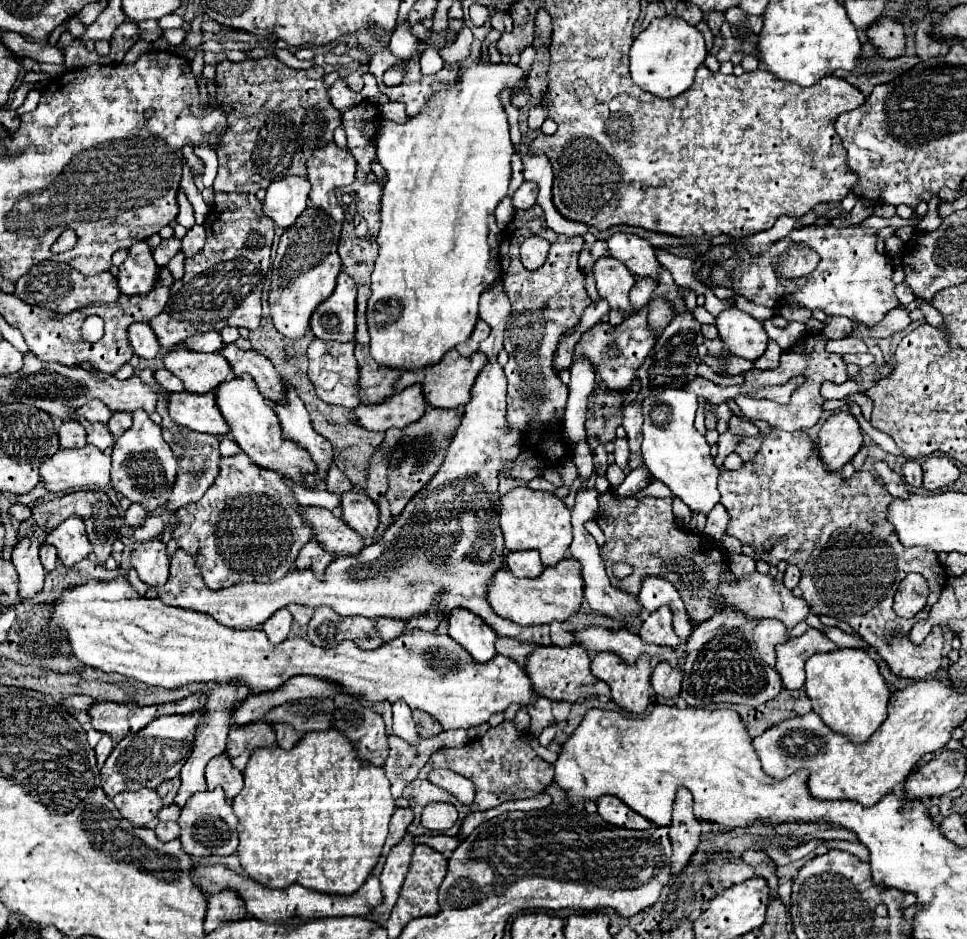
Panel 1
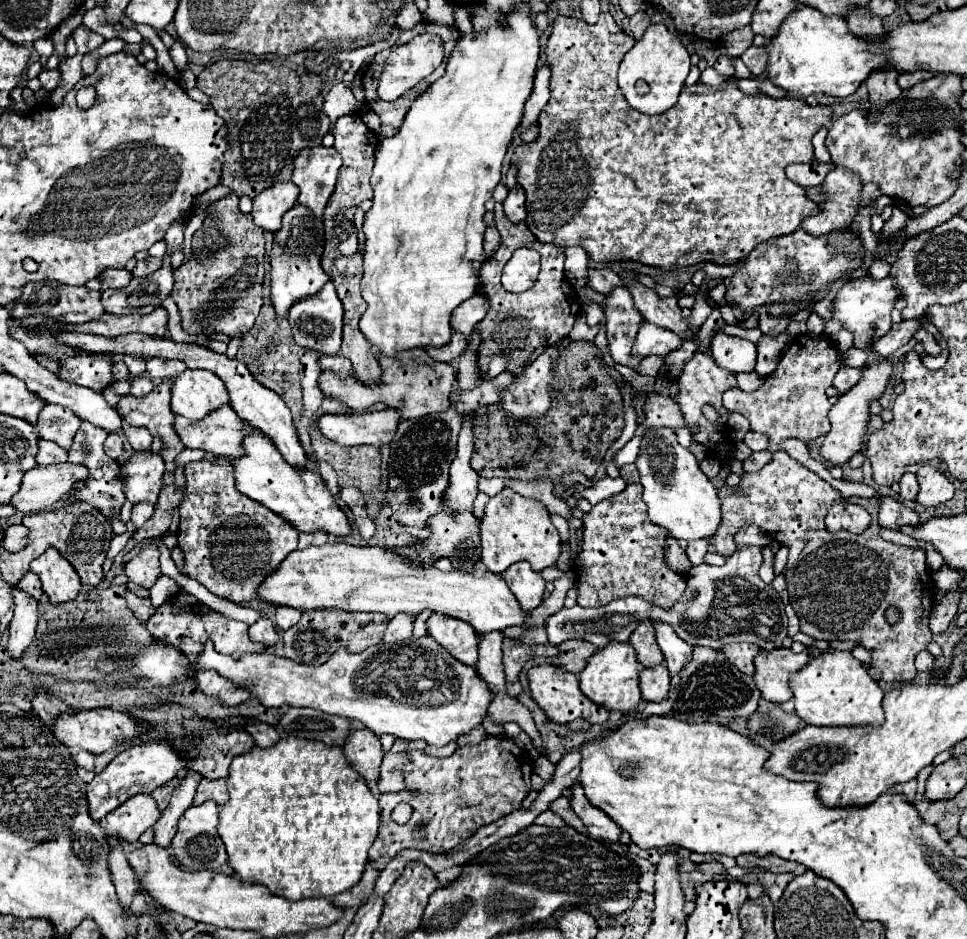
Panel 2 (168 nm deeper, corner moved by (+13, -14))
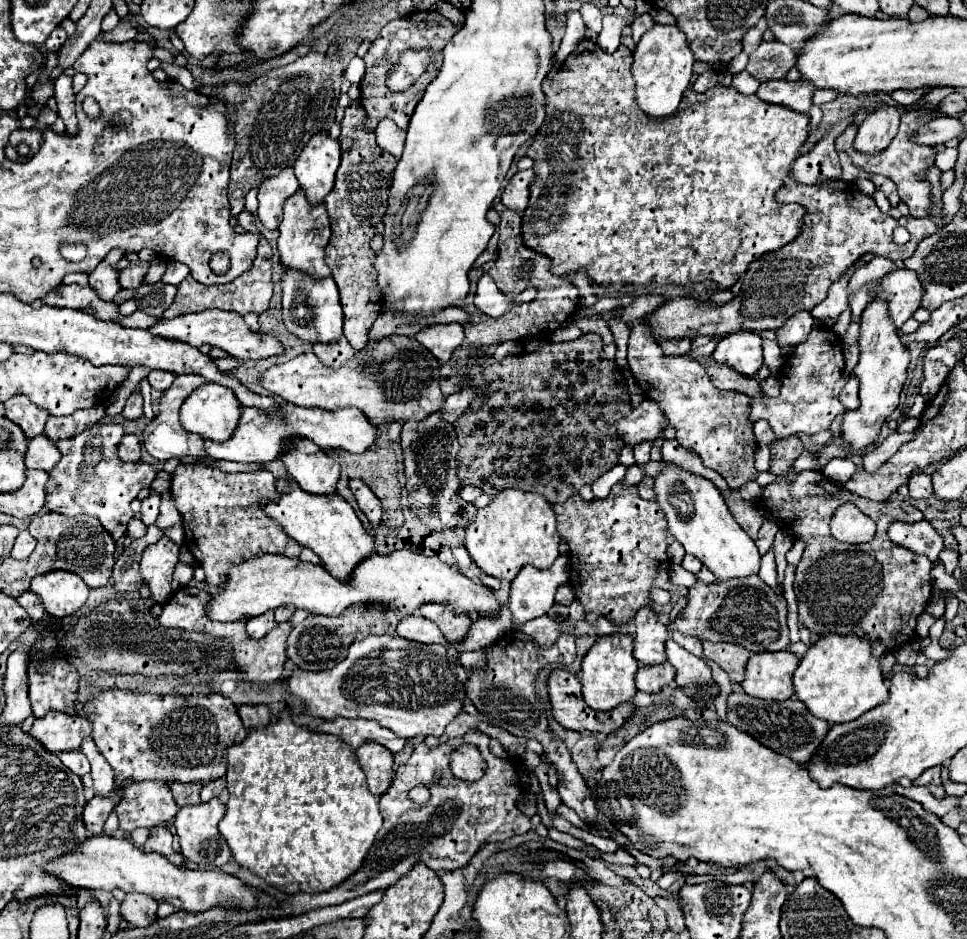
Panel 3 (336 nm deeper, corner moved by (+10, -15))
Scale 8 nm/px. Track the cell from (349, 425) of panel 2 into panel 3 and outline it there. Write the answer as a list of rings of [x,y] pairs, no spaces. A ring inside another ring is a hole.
[[[282,404],[280,408],[264,414],[258,408],[244,408],[240,416],[240,424],[232,436],[224,444],[212,444],[204,440],[206,452],[216,460],[234,460],[234,462],[272,462],[286,452],[292,440],[308,438],[322,450],[340,448],[346,452],[364,452],[372,446],[378,436],[378,428],[368,422],[368,418],[356,408],[338,408],[338,410],[322,410],[322,408],[298,408],[294,404]]]

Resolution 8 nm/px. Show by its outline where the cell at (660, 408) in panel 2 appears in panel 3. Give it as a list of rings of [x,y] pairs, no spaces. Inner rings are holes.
[[[644,400],[628,416],[616,422],[616,434],[624,444],[636,446],[644,440],[656,440],[662,434],[664,422],[664,414],[656,408],[656,402]]]

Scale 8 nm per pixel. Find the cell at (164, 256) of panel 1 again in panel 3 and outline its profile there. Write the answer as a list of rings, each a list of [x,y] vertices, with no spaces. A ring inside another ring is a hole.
[[[138,260],[138,262],[130,264],[128,268],[120,270],[120,274],[118,274],[120,286],[122,288],[138,288],[138,284],[142,284],[142,280],[144,280],[144,274],[148,272],[148,266],[150,266],[148,262]]]

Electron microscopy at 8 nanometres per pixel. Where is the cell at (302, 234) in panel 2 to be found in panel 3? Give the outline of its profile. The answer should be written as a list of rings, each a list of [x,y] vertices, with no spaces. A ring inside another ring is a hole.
[[[300,188],[292,198],[284,202],[284,218],[278,226],[280,238],[278,238],[278,250],[280,250],[280,260],[282,268],[294,268],[308,272],[314,278],[324,278],[330,276],[330,268],[324,262],[324,248],[328,246],[330,240],[330,220],[326,212],[326,204],[310,204],[306,200],[304,190]]]

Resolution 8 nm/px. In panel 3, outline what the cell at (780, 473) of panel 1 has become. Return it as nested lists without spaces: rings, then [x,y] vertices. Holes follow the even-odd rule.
[[[806,470],[796,474],[788,472],[786,478],[778,478],[774,484],[762,490],[762,504],[766,512],[780,524],[780,528],[790,528],[796,540],[806,542],[806,550],[796,568],[796,598],[798,612],[804,626],[816,634],[864,632],[876,636],[886,646],[902,646],[916,638],[916,618],[926,610],[932,598],[932,564],[926,556],[916,556],[906,548],[894,544],[888,538],[888,528],[892,520],[920,522],[924,514],[906,500],[884,500],[874,502],[860,498],[846,488],[830,494],[822,484],[832,484],[824,474]],[[804,484],[818,484],[820,492],[810,496],[804,494]],[[846,502],[856,504],[862,512],[878,512],[876,536],[868,544],[842,544],[830,534],[830,518],[834,510]]]

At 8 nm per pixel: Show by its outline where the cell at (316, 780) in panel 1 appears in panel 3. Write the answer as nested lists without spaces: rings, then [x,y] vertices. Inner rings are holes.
[[[288,710],[282,712],[278,722],[270,722],[266,728],[264,726],[252,728],[244,742],[228,748],[226,780],[228,780],[230,800],[226,804],[226,816],[220,822],[220,834],[226,838],[226,842],[232,850],[232,856],[240,866],[252,870],[262,880],[266,880],[266,884],[270,884],[270,886],[278,888],[280,892],[286,892],[286,894],[292,894],[292,892],[324,892],[324,890],[334,888],[336,884],[344,882],[348,876],[352,876],[352,872],[356,872],[356,868],[360,868],[360,864],[362,864],[364,856],[368,854],[368,848],[372,846],[372,842],[376,838],[376,832],[380,830],[380,824],[382,824],[382,816],[380,816],[380,810],[378,810],[378,798],[374,794],[370,794],[370,790],[366,786],[366,776],[364,776],[364,772],[358,764],[358,758],[356,758],[354,750],[336,736],[322,734],[322,732],[312,732],[304,726],[296,726],[292,722]]]

